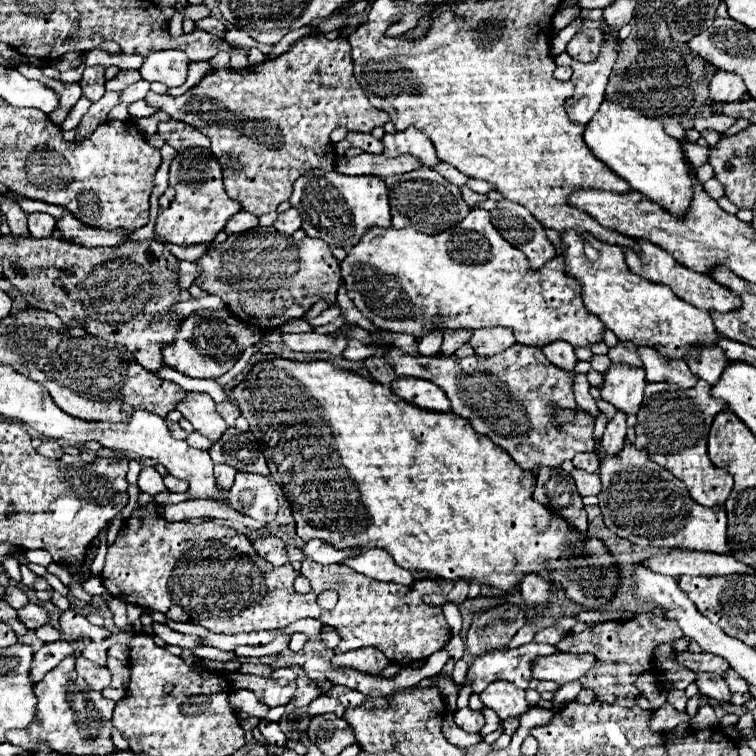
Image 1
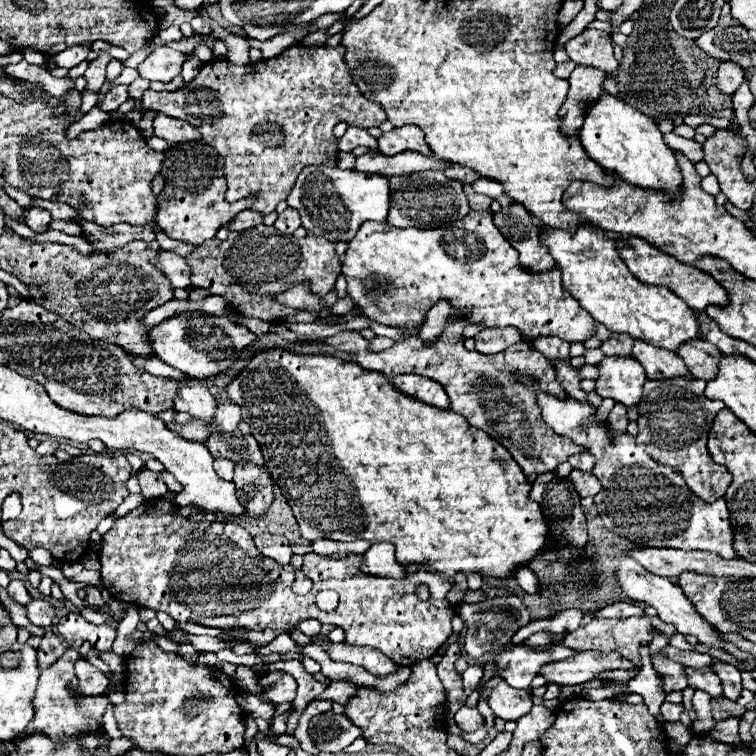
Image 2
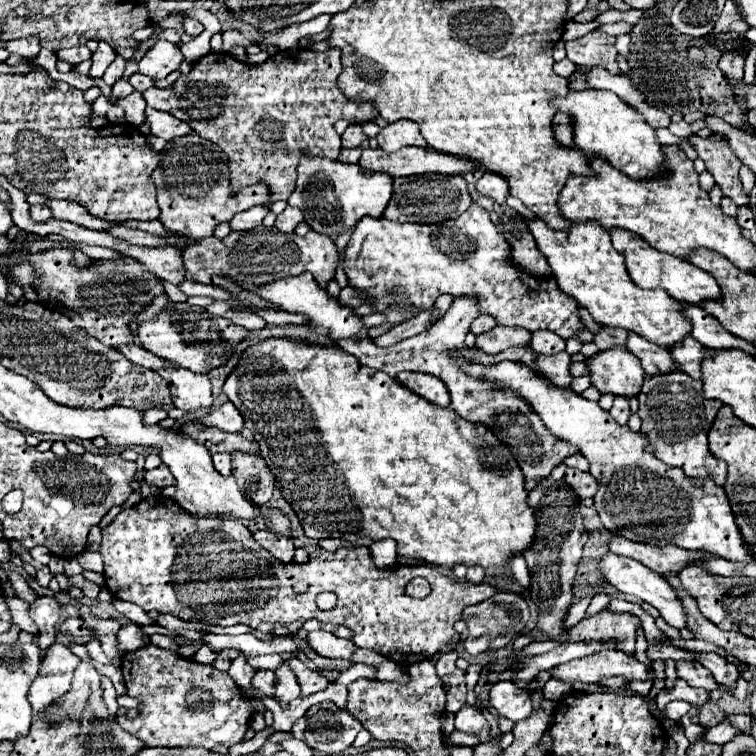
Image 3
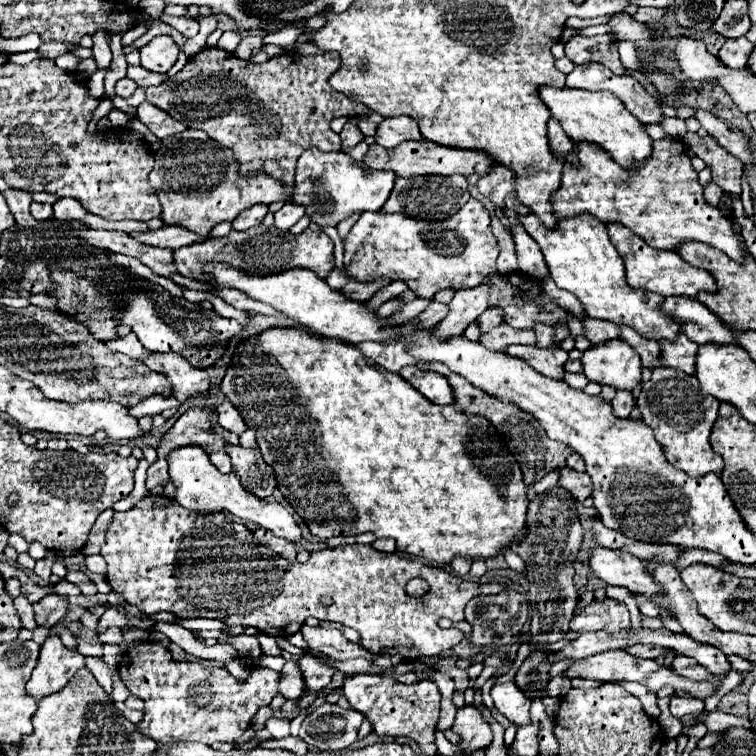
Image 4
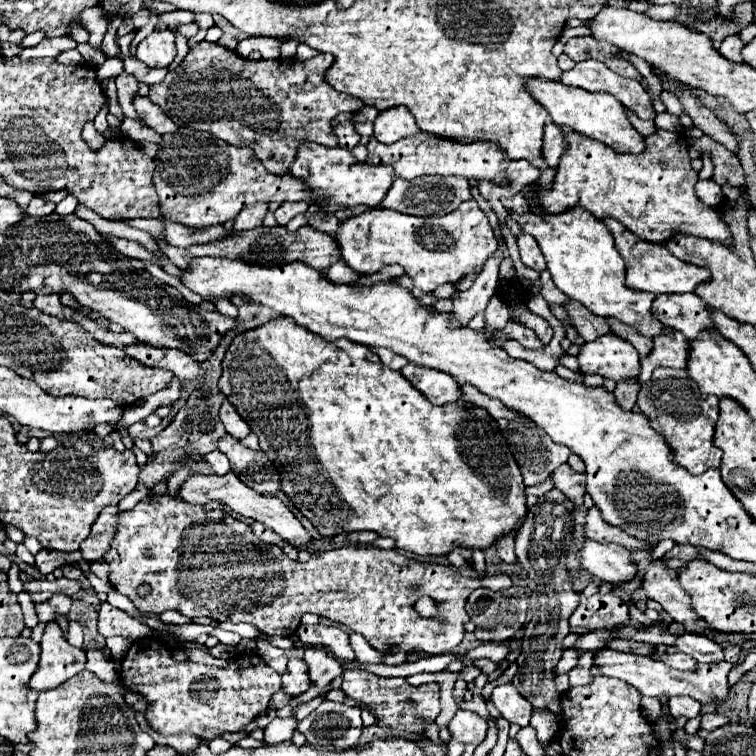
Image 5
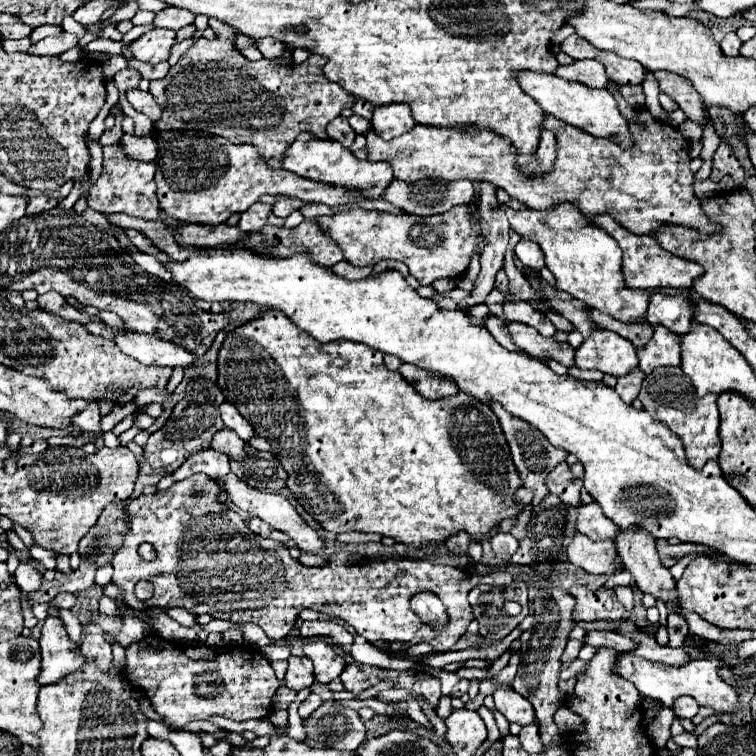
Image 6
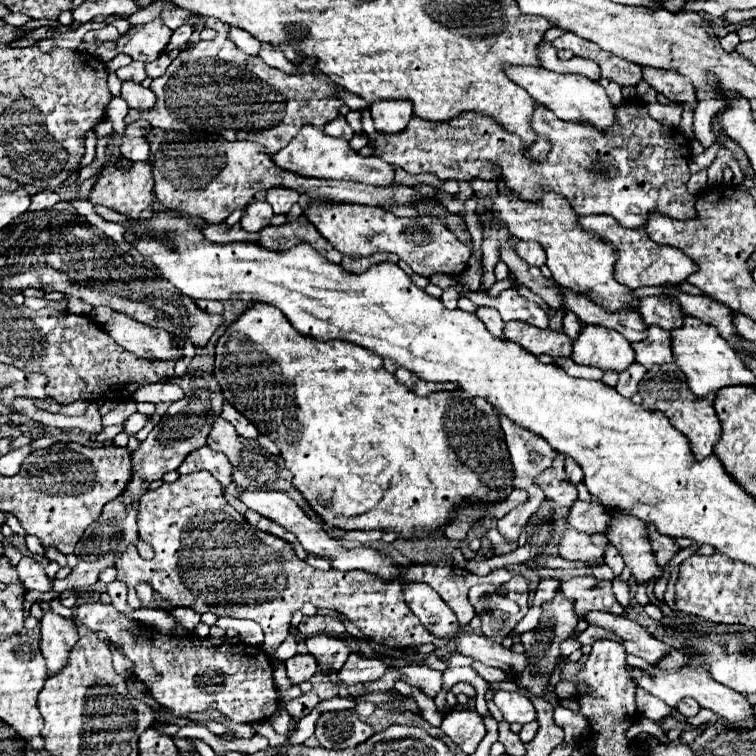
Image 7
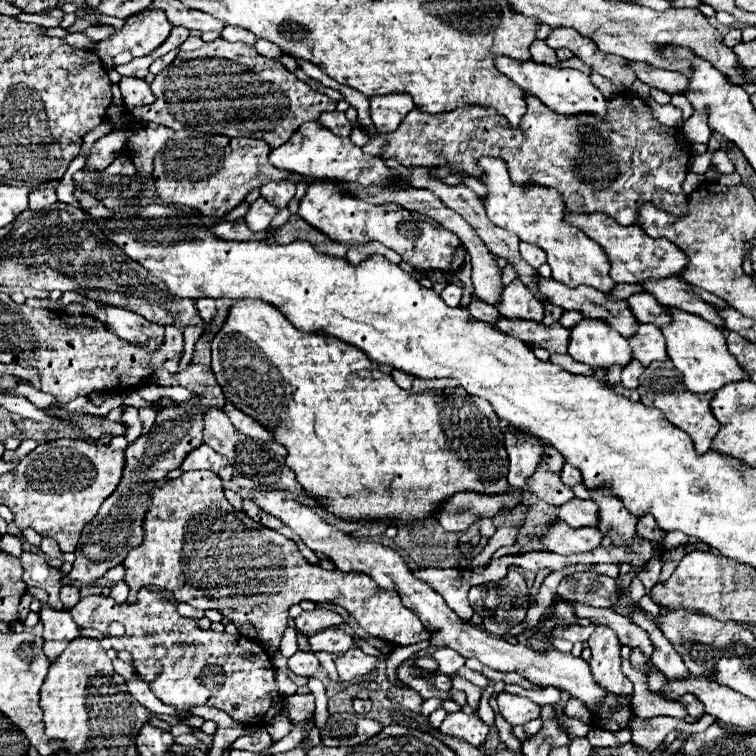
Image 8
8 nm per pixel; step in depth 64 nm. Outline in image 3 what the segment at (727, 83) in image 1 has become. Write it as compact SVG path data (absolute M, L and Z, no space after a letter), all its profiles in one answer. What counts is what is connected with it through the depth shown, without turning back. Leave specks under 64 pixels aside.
M724 52L720 62L718 62L718 68L722 70L724 78L728 82L738 82L744 74L744 60L746 60L746 54L740 52L740 54L730 54L730 52Z

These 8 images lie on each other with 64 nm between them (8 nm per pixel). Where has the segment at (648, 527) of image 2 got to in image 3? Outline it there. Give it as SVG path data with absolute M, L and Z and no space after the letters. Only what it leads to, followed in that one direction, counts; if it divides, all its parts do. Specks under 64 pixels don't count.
M460 354L458 362L470 376L488 378L500 386L500 390L506 388L508 392L524 396L556 438L568 440L580 448L590 462L590 474L598 480L594 508L598 510L606 530L632 542L652 546L674 544L684 550L712 552L734 562L752 560L750 548L744 544L732 516L724 488L716 486L712 480L696 484L696 480L684 476L680 468L660 462L646 450L648 438L642 432L632 432L628 426L616 424L612 416L598 406L598 402L590 402L572 390L548 386L540 374L518 362L480 366L468 364Z

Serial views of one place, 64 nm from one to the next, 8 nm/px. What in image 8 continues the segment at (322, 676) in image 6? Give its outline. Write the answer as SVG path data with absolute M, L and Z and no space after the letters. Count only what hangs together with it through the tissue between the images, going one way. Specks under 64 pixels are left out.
M330 628L310 636L308 644L312 652L328 652L332 656L340 656L352 648L352 638L342 628Z

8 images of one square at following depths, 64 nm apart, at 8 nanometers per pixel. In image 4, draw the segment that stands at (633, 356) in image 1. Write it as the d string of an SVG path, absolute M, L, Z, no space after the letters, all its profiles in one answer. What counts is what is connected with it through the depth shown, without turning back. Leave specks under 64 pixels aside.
M586 318L584 320L584 330L586 330L586 338L592 344L604 344L608 340L616 340L620 338L620 328L618 324L606 322L606 320L596 320L596 318Z

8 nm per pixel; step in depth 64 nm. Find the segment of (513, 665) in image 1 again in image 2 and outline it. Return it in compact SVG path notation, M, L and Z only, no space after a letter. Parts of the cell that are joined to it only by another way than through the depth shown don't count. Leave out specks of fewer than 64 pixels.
M550 644L546 648L512 646L496 656L496 676L504 678L514 688L528 688L538 670L554 660L566 660L576 652L562 644Z

